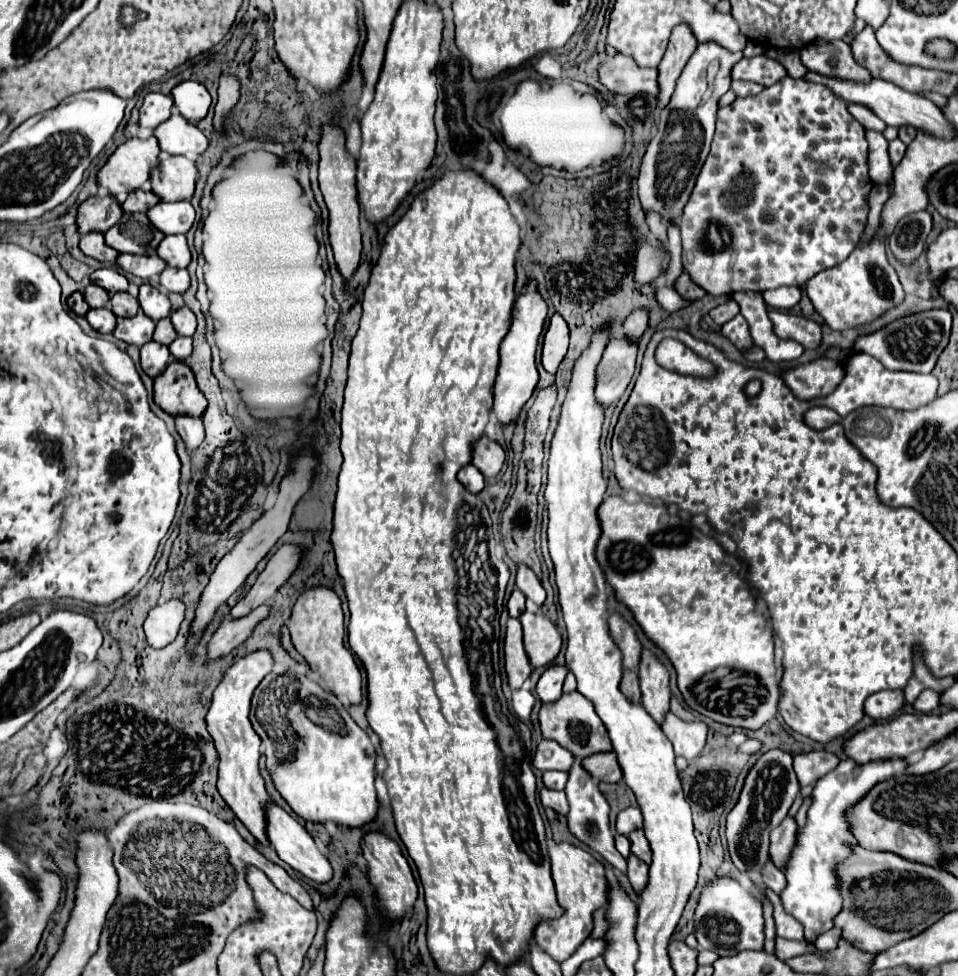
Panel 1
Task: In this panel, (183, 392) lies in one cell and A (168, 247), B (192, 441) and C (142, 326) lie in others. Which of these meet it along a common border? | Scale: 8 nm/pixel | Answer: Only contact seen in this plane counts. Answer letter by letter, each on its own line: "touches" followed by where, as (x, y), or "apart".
A: apart
B: touches (188, 414)
C: apart

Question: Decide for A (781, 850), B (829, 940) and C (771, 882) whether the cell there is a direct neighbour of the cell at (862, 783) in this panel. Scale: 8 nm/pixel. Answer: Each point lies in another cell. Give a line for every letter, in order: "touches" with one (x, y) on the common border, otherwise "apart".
A: touches (791, 849)
B: touches (821, 933)
C: touches (785, 881)

